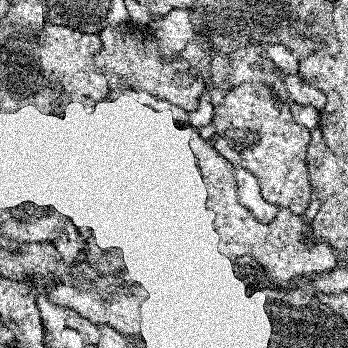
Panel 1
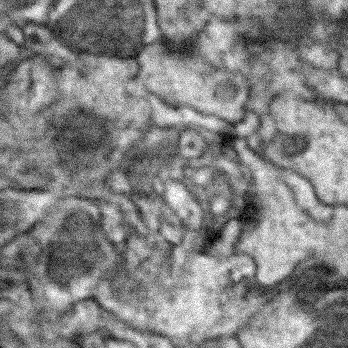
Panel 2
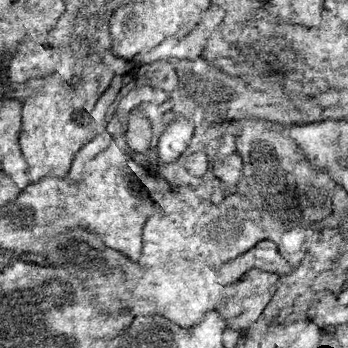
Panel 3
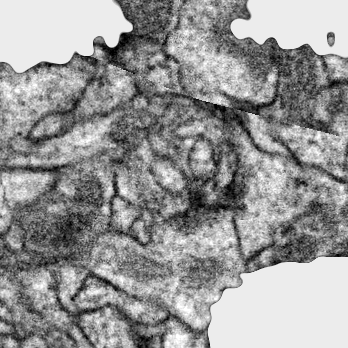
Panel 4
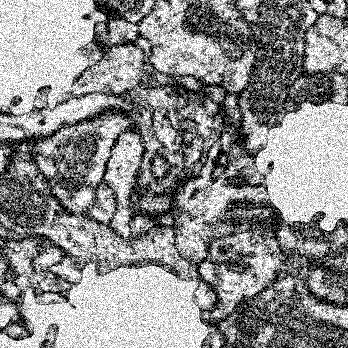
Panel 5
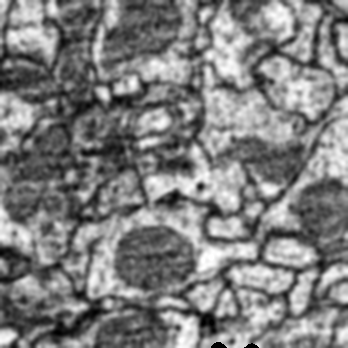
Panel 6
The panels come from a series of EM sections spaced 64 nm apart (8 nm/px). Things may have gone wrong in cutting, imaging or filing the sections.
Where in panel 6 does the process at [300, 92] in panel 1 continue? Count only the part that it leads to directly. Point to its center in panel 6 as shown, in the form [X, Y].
[28, 34]

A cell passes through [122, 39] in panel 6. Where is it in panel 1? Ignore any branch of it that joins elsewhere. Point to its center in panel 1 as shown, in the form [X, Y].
[129, 57]

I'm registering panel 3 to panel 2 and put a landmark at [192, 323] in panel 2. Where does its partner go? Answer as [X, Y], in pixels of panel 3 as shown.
[181, 299]

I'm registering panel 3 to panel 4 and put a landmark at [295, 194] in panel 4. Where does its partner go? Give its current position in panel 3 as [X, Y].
[79, 195]

